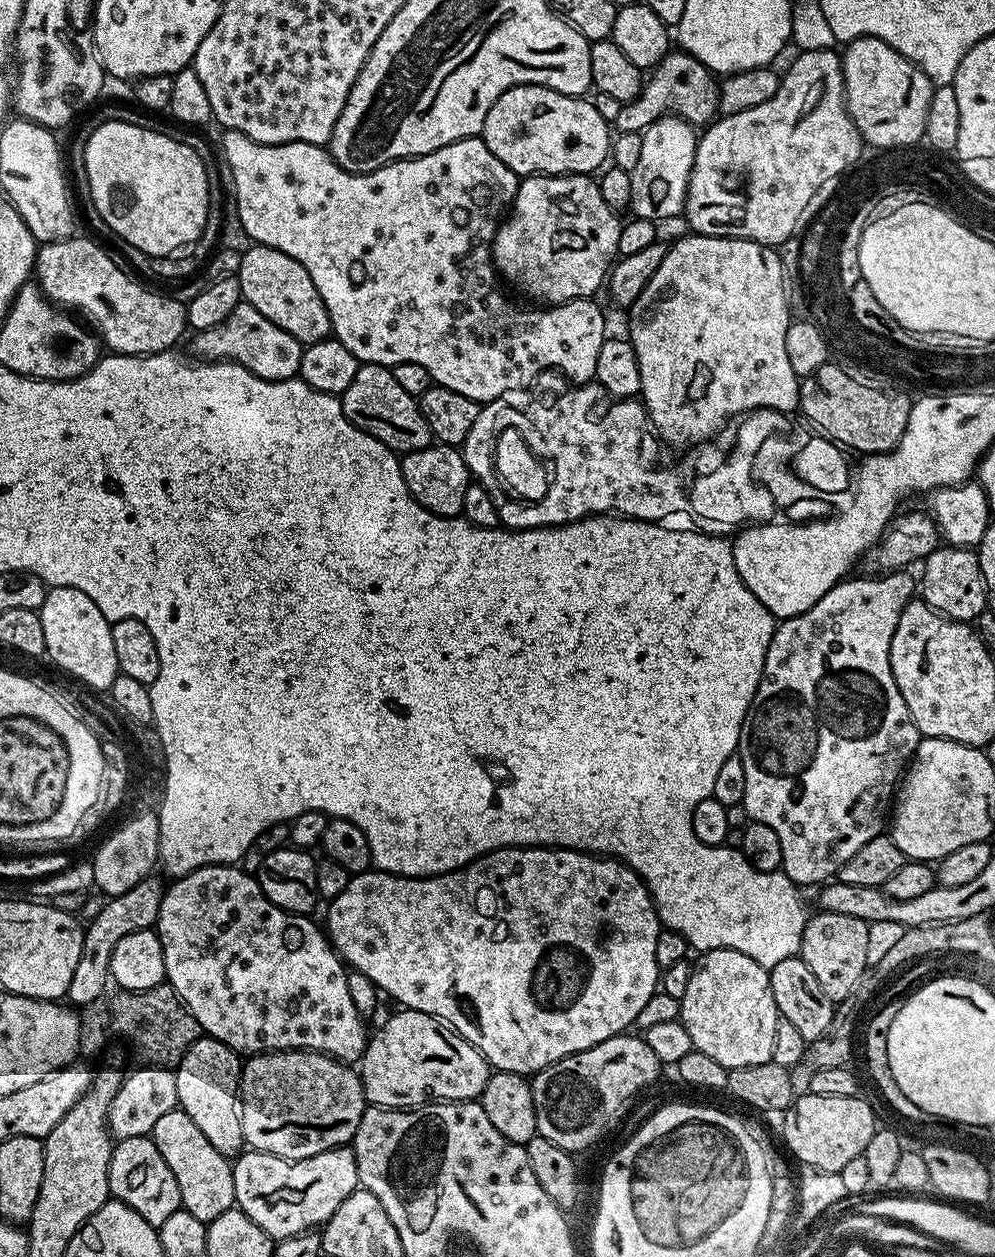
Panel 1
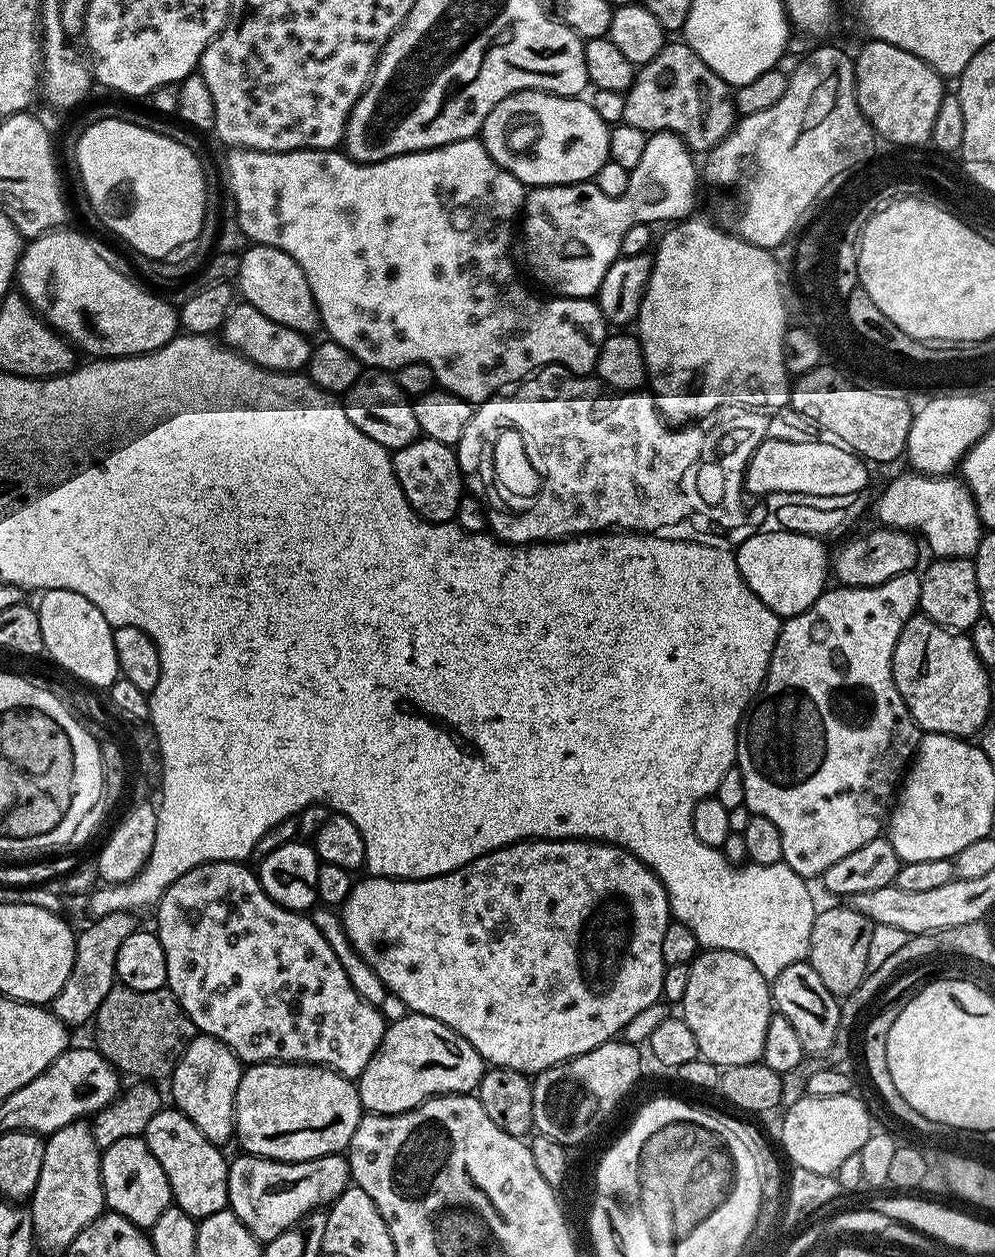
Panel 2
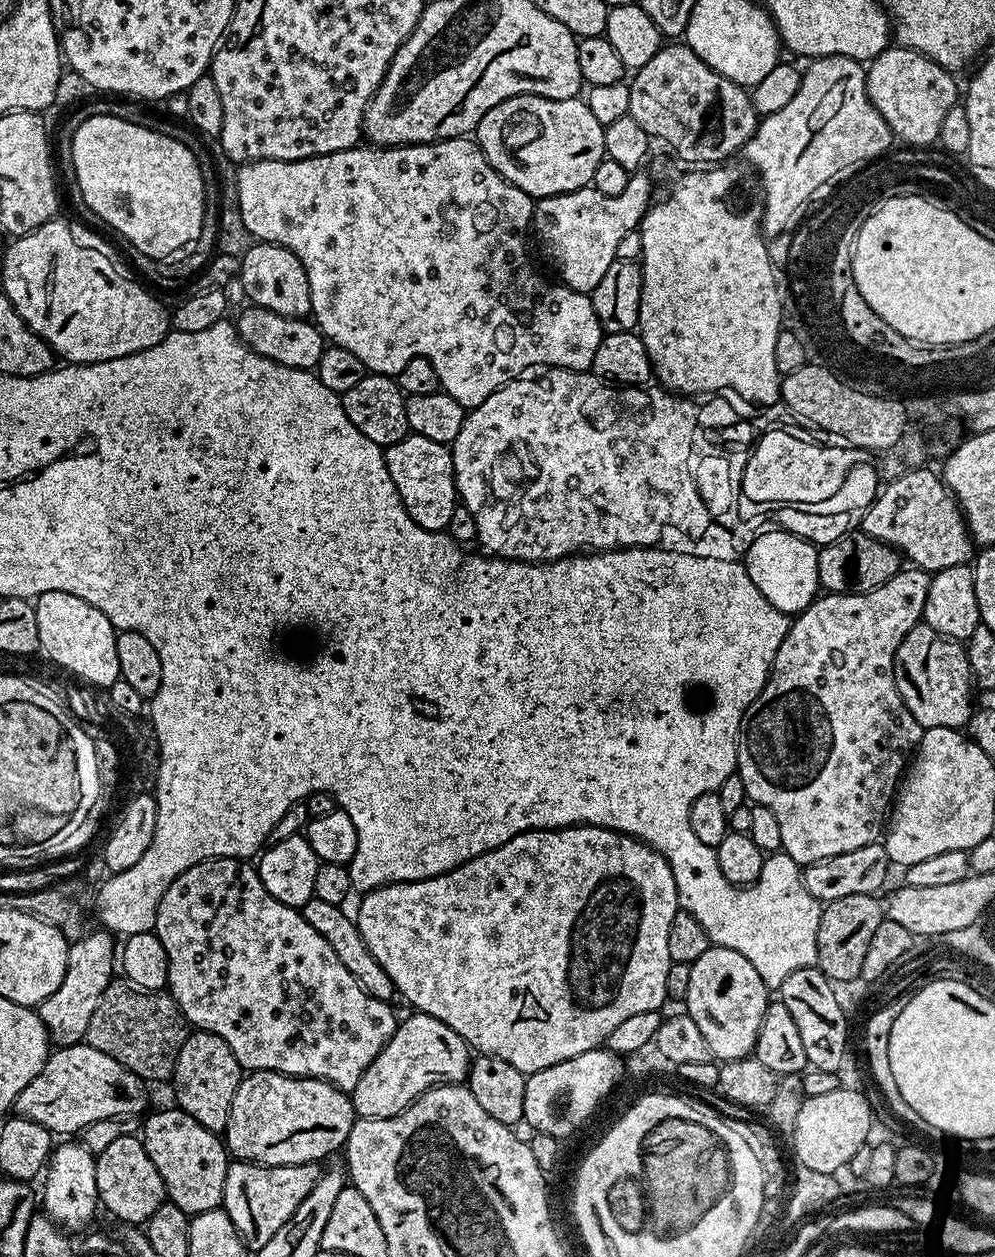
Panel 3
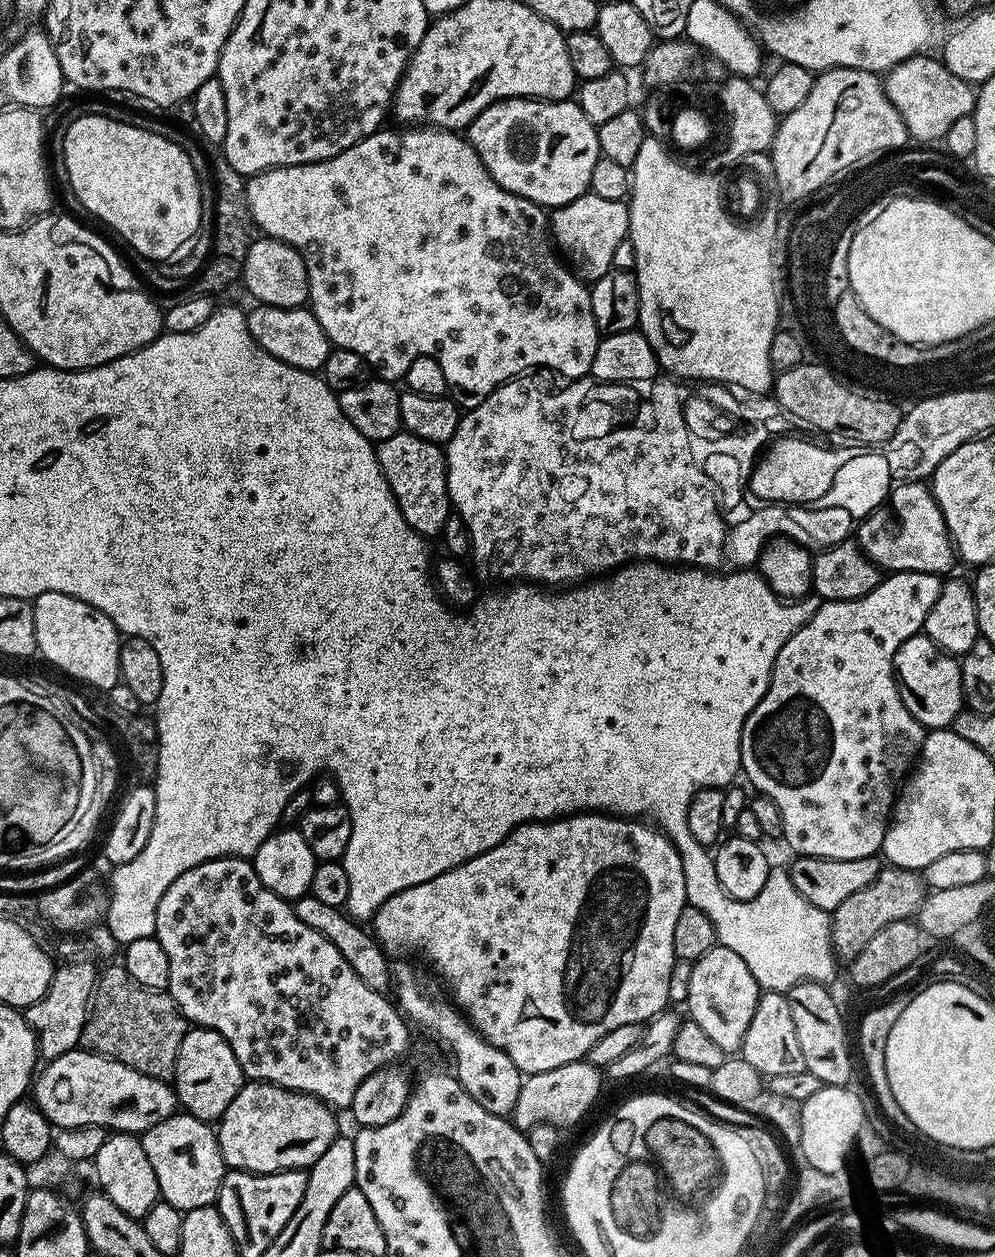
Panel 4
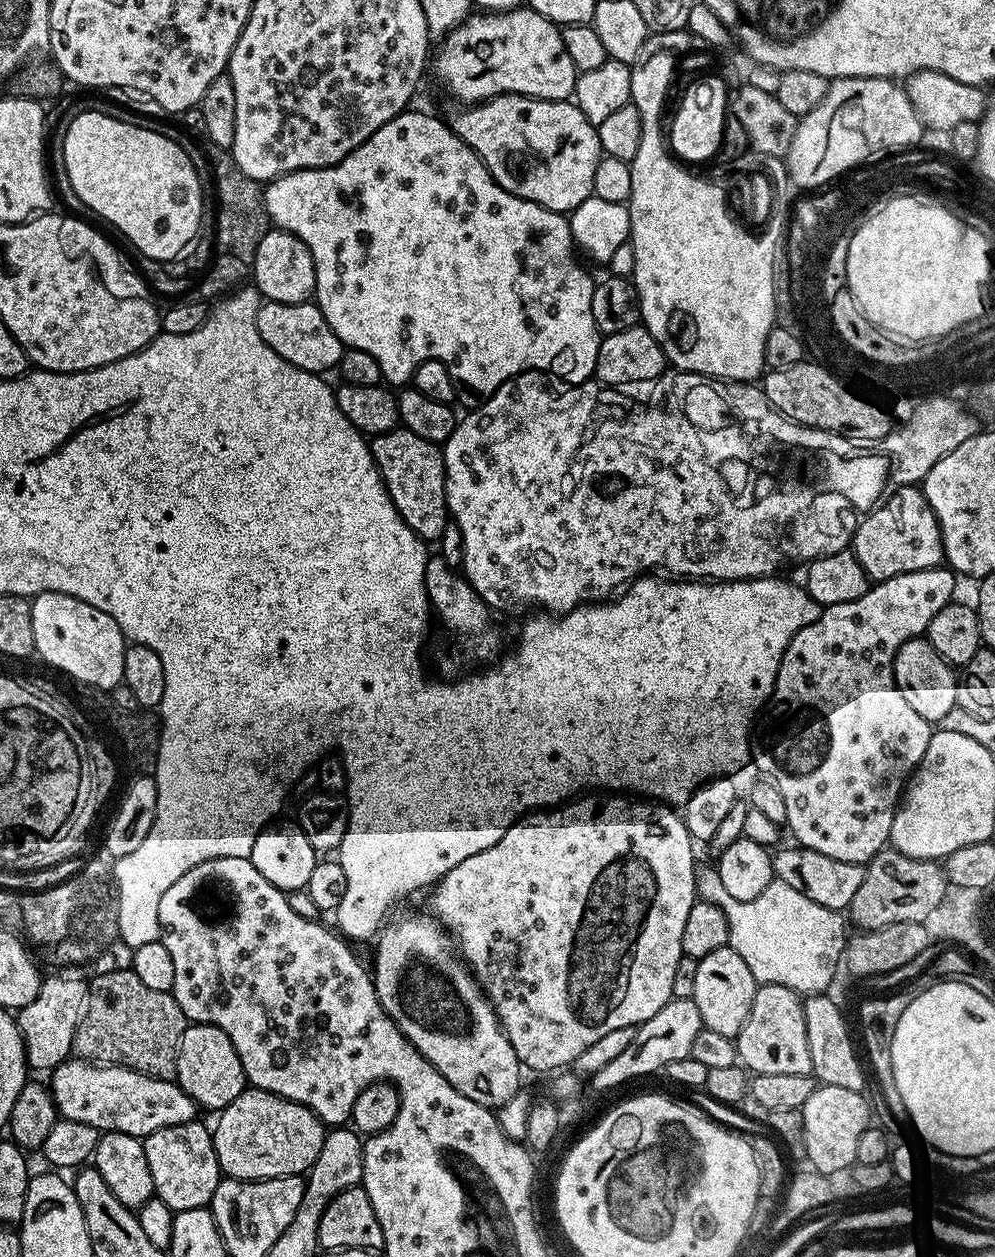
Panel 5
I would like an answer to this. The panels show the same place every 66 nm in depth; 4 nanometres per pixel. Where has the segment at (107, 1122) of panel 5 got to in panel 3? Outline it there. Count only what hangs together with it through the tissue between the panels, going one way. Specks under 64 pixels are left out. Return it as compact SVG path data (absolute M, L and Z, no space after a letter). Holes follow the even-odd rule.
M81 1042L69 1048L57 1047L49 1055L40 1073L18 1094L14 1112L46 1126L53 1134L80 1134L94 1122L139 1117L139 1112L148 1104L144 1088L145 1081L126 1070L122 1062L114 1062L110 1054L102 1054L102 1050L94 1050Z

